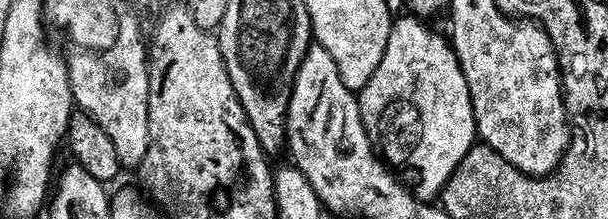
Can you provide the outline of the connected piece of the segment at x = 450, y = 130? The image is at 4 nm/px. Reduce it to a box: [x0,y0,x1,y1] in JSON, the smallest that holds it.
[357,16,477,203]

